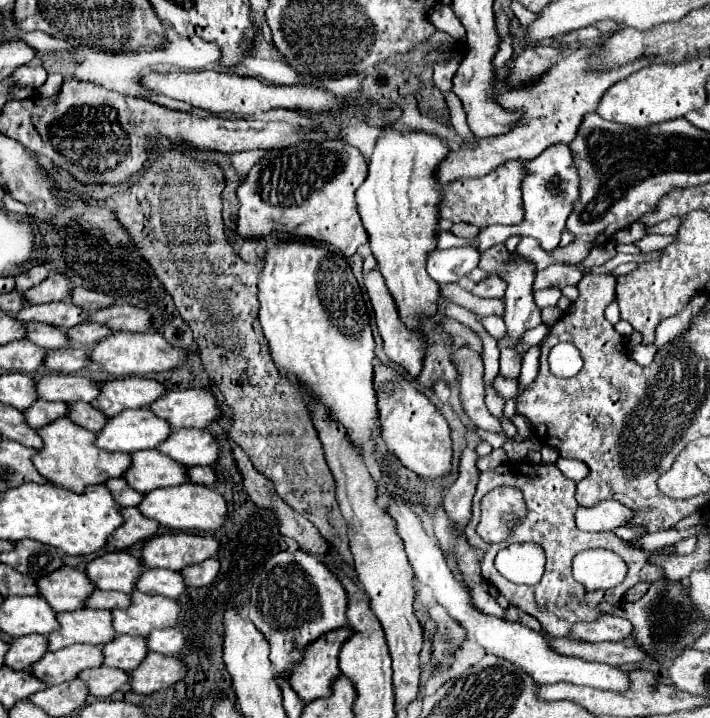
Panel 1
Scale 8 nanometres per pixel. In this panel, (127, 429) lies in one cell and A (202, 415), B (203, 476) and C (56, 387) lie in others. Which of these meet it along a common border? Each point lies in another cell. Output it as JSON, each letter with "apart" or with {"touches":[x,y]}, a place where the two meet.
{"A":{"touches":[162,418]},"B":"apart","C":"apart"}

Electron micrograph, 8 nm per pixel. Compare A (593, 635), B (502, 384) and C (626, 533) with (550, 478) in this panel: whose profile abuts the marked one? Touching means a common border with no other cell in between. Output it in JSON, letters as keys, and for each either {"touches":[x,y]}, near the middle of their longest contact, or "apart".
{"A":{"touches":[583,622]},"B":"apart","C":{"touches":[620,537]}}

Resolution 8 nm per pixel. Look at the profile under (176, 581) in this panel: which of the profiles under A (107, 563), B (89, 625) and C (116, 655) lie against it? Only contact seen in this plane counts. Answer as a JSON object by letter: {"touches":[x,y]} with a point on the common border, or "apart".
{"A":{"touches":[139,578]},"B":"apart","C":"apart"}

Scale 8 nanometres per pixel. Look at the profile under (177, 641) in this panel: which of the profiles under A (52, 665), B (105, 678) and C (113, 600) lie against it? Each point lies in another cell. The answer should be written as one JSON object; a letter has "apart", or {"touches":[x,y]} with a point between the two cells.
{"A":"apart","B":"apart","C":"apart"}

